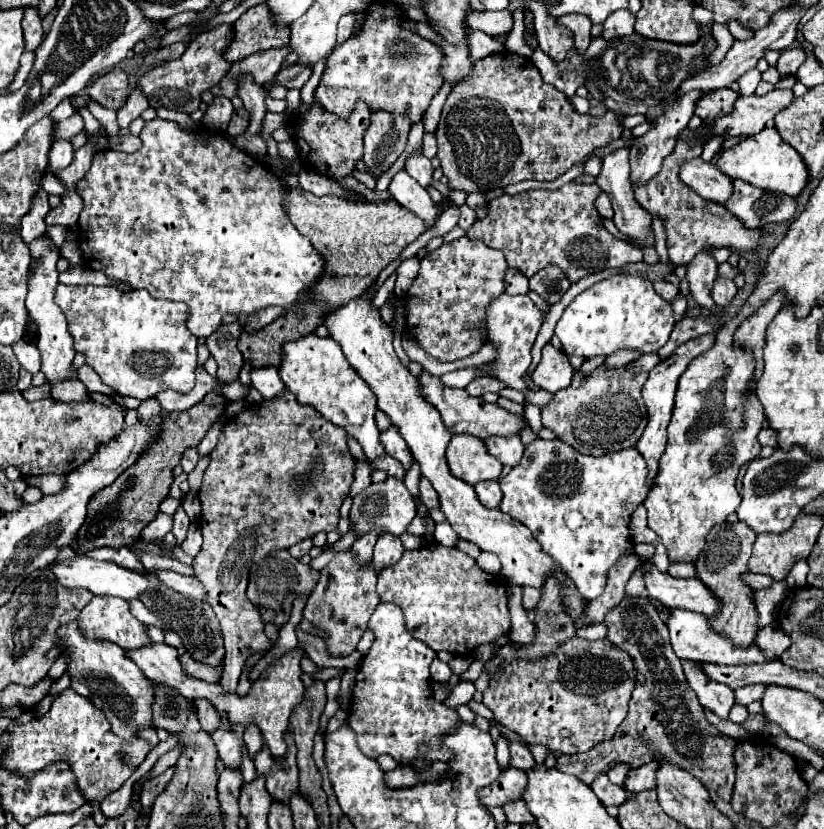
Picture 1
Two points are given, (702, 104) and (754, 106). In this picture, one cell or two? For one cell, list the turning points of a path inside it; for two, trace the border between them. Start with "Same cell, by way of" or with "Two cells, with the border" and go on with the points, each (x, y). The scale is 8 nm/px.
Two cells, with the border (703, 122), (705, 122), (706, 120), (713, 120), (720, 114), (730, 113), (732, 111), (732, 106), (735, 104), (735, 101), (738, 99), (738, 97)

